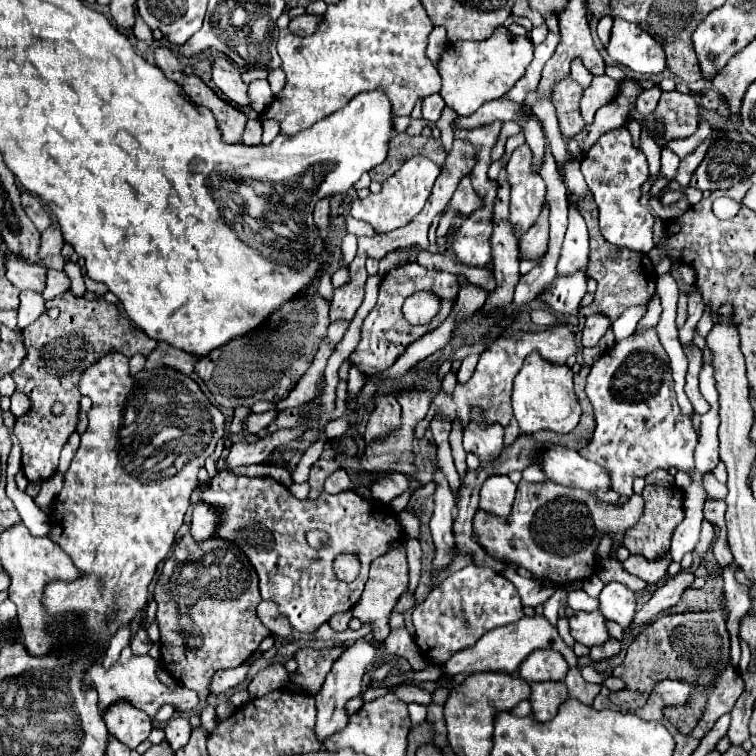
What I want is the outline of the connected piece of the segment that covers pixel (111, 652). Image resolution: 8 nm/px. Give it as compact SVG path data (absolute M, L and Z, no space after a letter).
M120 627L120 631L110 639L110 645L108 645L108 653L104 655L104 667L110 667L116 663L120 651L130 643L130 627Z

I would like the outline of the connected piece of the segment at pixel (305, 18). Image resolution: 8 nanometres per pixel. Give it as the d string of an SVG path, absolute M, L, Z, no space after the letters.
M304 13L304 15L300 15L300 17L296 17L296 19L290 21L290 31L294 35L298 35L298 37L308 37L308 35L312 35L318 29L320 21L322 21L320 15Z

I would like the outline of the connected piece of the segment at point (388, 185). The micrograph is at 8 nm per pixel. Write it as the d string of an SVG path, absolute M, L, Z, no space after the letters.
M412 155L392 177L388 177L382 183L380 193L376 193L376 195L370 193L366 199L352 201L352 215L356 219L368 221L378 235L404 227L424 209L424 203L430 197L436 175L440 175L440 167L434 165L426 155Z

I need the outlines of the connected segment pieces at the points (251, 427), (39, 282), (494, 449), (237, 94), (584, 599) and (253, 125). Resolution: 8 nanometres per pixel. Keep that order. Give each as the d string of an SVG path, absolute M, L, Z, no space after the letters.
M266 411L266 413L260 413L260 415L250 415L250 417L246 417L246 423L244 423L244 431L246 433L258 433L258 431L262 431L262 429L266 429L268 427L268 423L272 421L276 417L276 411Z
M14 255L6 257L6 275L12 285L18 289L30 289L42 293L46 287L46 269L40 265L30 265L26 261L16 259Z
M468 425L464 431L464 449L474 453L480 463L490 463L500 457L504 445L502 445L504 429L500 425L482 427L482 425Z
M216 59L212 63L212 81L222 91L222 95L238 107L250 107L252 99L248 97L248 85L240 79L240 71L228 59Z
M580 589L580 591L570 591L566 603L568 603L570 609L574 609L574 611L584 611L584 613L590 613L590 611L596 611L596 609L598 609L598 599L588 597L582 589Z
M248 119L246 123L246 129L242 133L242 141L246 145L258 145L262 139L262 125L258 119Z

